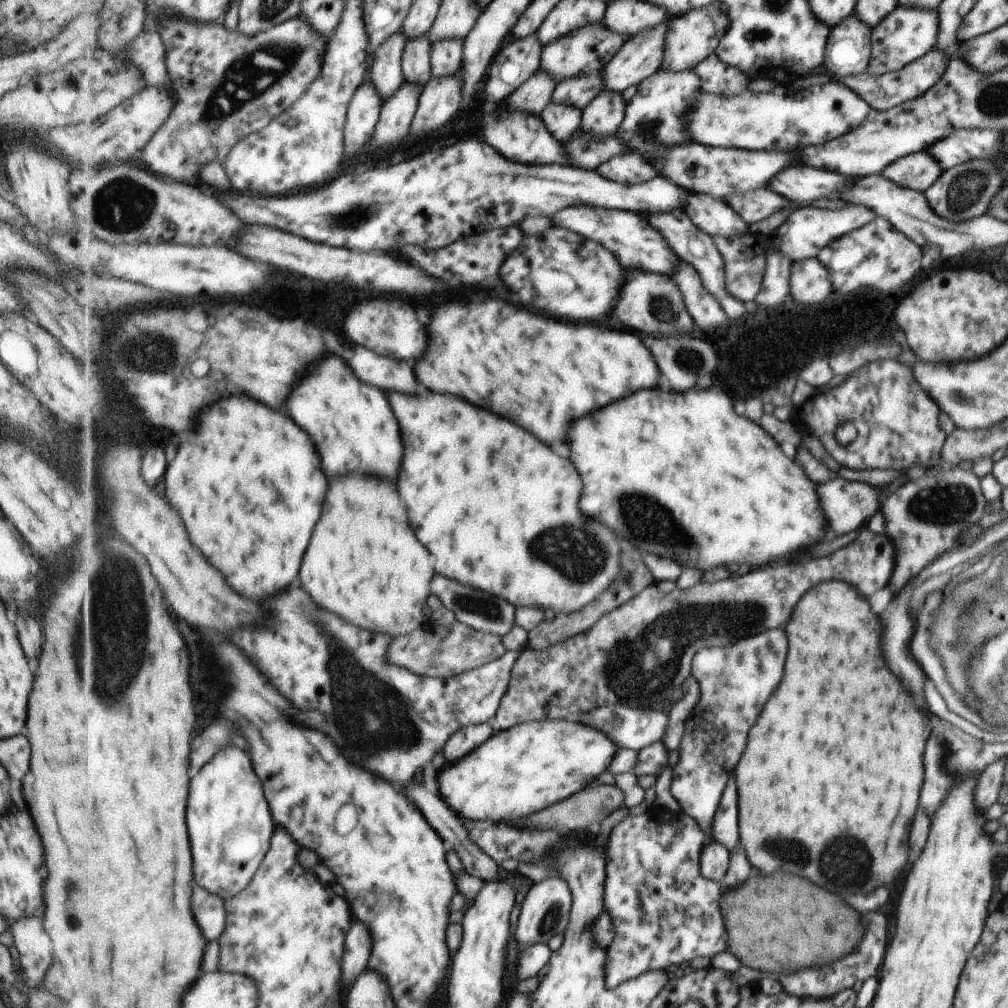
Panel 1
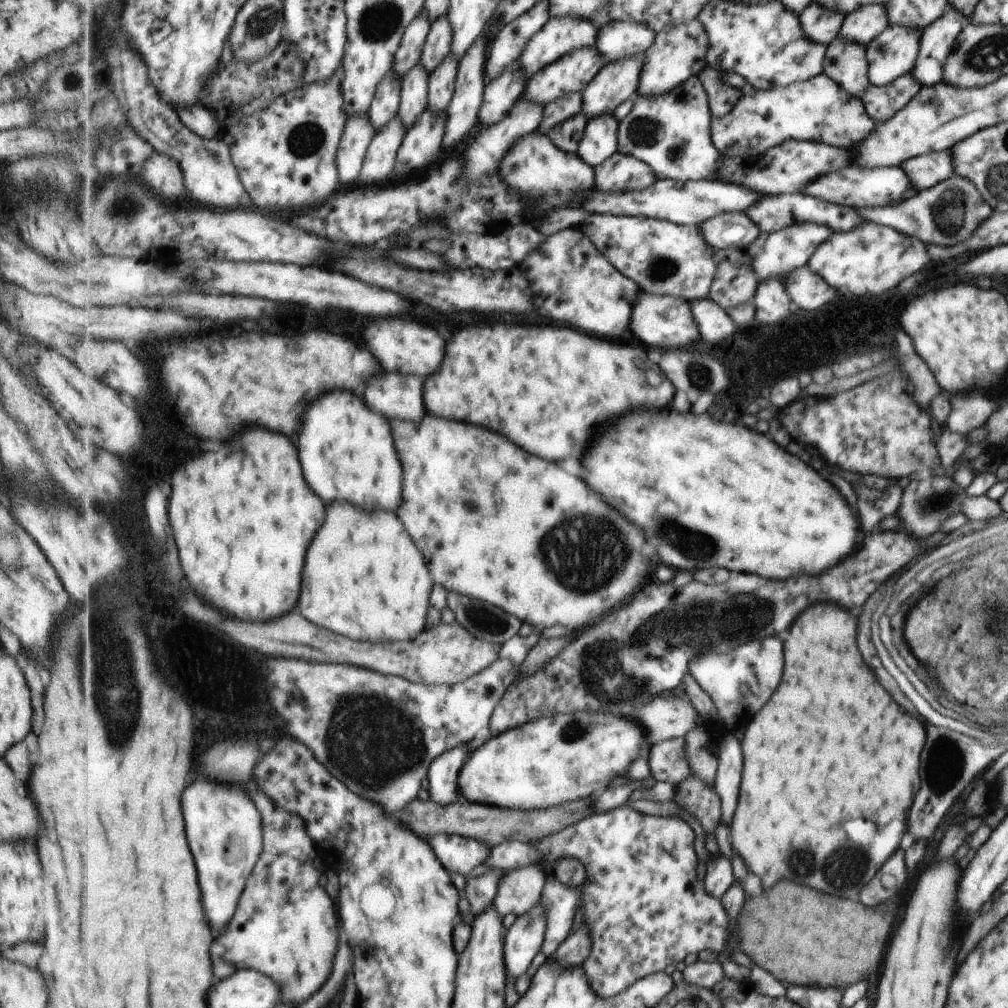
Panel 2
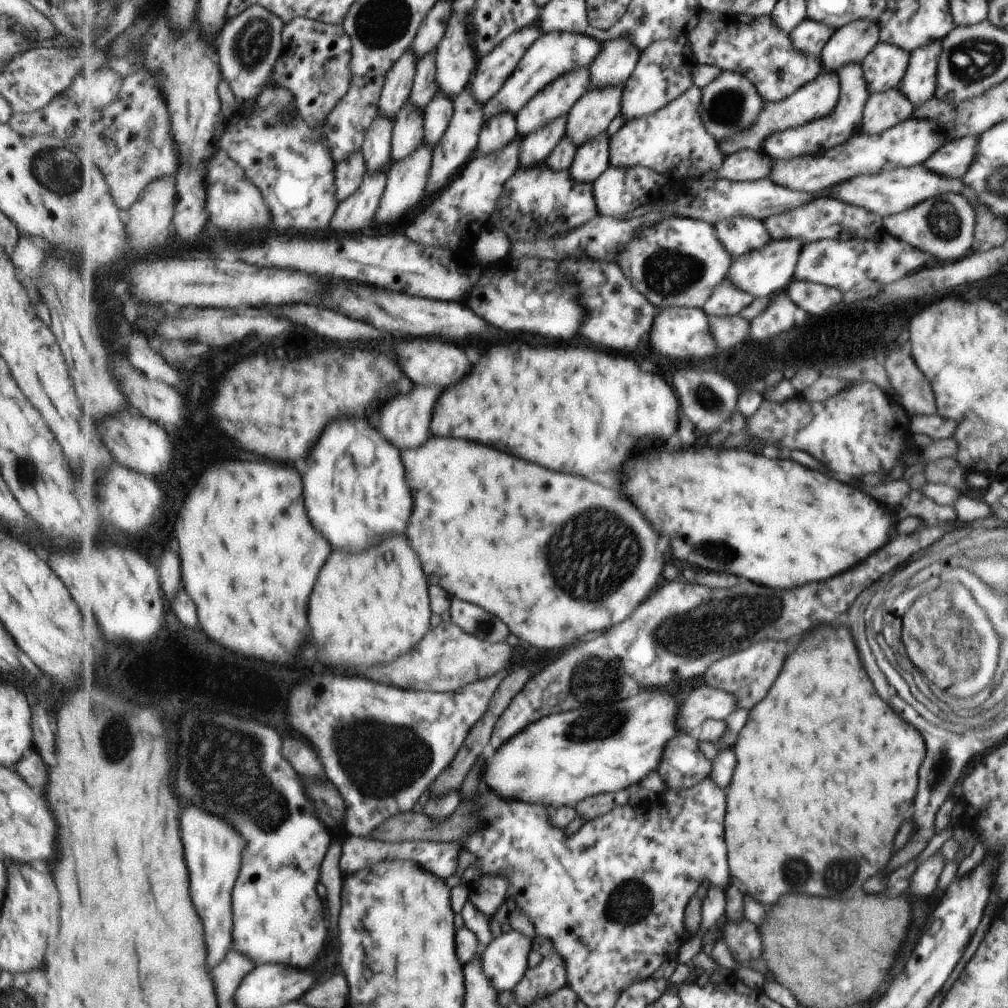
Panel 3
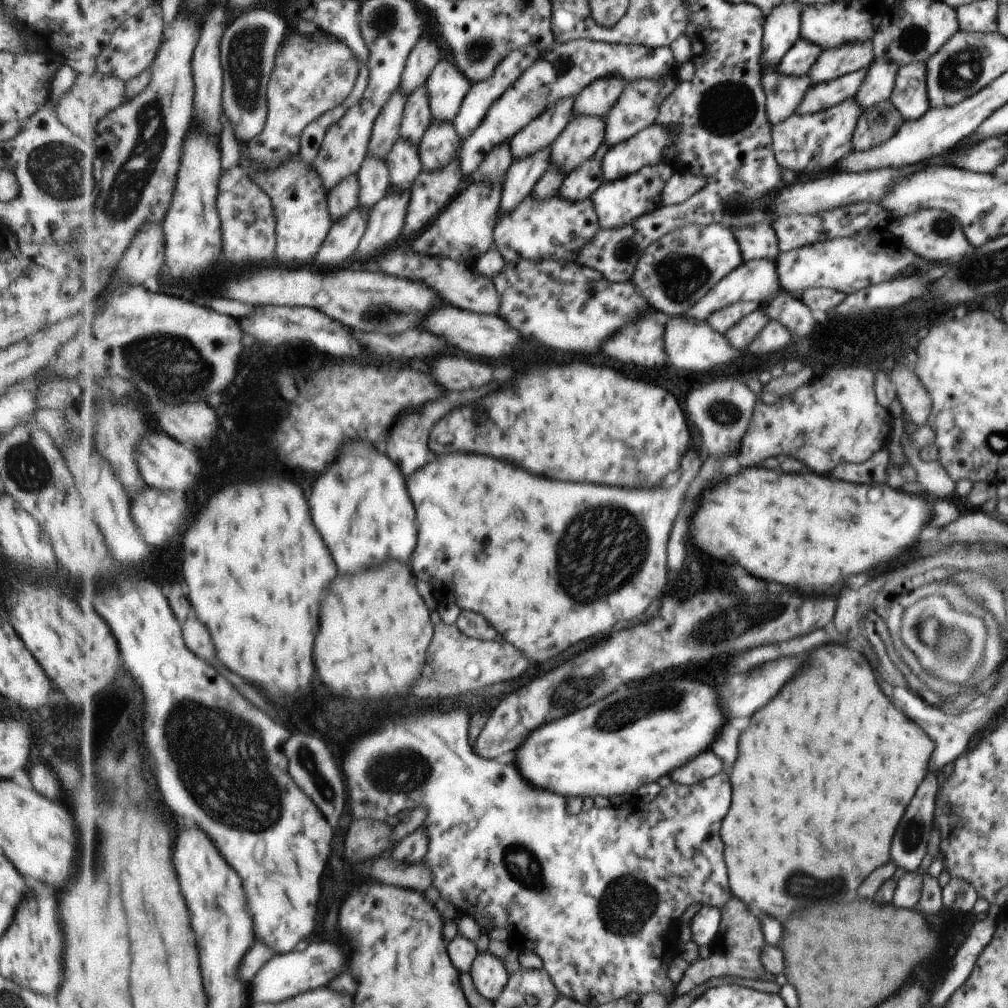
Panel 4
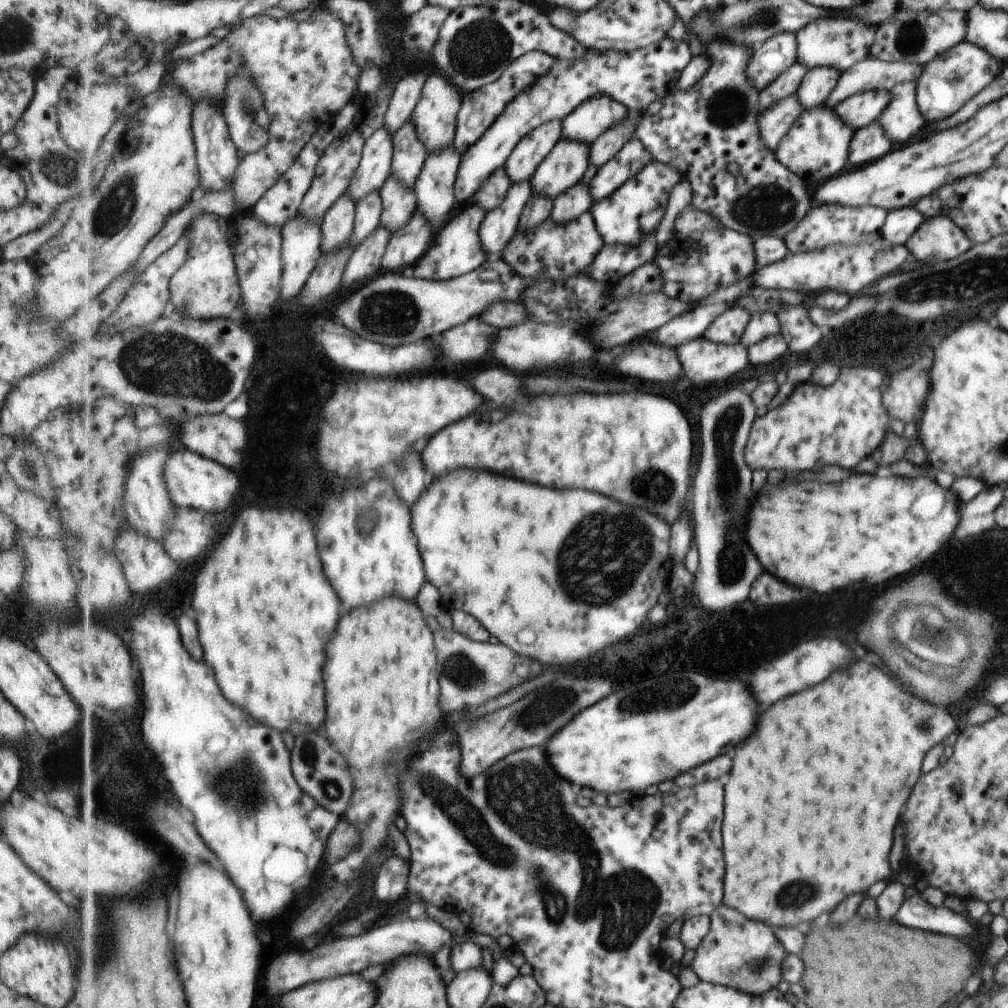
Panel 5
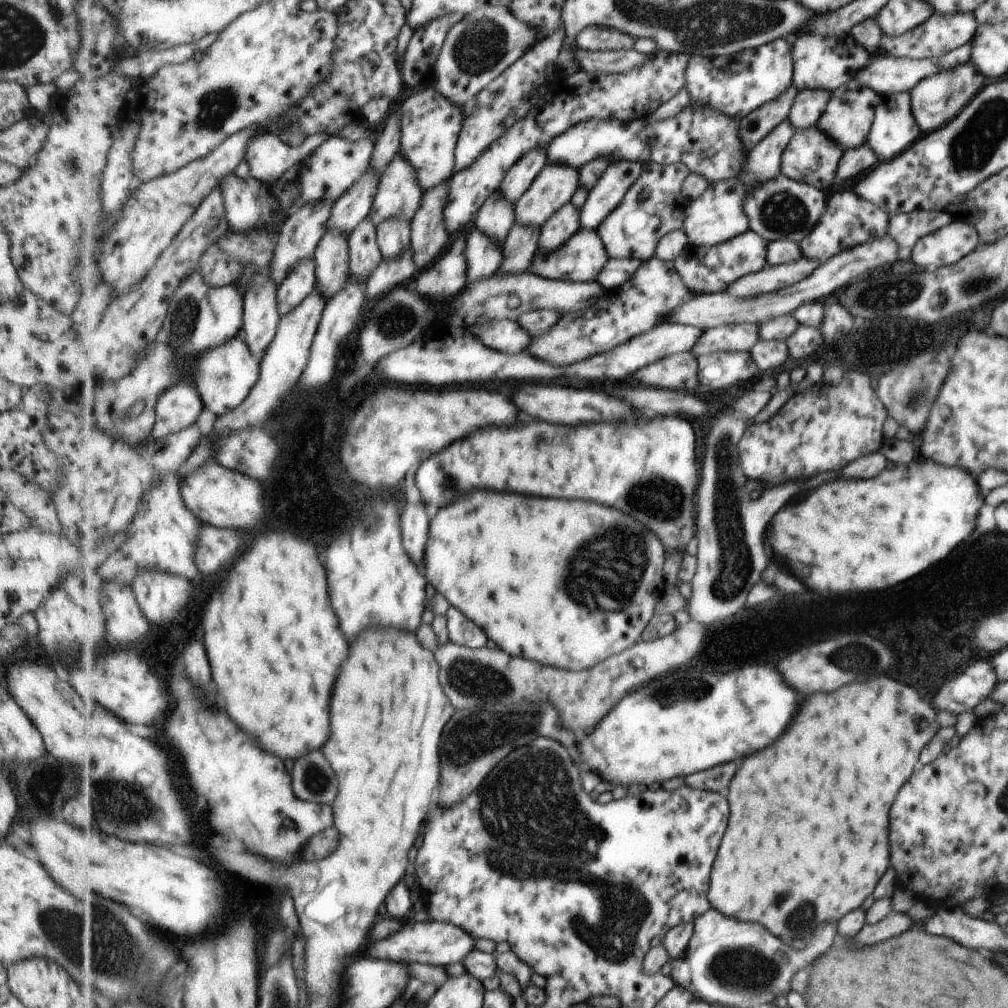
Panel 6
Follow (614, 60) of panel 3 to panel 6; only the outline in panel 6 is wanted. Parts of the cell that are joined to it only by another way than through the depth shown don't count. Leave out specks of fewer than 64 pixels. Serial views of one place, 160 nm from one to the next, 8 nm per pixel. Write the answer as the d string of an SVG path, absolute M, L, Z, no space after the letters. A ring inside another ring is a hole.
M611 118L581 121L555 137L547 149L549 163L569 165L579 170L594 158L603 155L609 157L612 162L628 160L645 164L651 159L650 136L644 119L622 121Z

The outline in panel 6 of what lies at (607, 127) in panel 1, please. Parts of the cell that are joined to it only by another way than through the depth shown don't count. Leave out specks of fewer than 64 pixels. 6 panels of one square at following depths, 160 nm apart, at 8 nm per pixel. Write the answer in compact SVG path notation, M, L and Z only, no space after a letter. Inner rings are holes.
M573 204L562 206L545 225L542 226L539 251L550 253L561 248L579 229L582 228L580 210Z

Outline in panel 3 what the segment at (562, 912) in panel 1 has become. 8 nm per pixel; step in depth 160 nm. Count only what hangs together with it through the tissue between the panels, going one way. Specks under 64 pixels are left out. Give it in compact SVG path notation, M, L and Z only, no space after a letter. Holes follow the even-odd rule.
M511 929L508 933L503 933L499 938L491 940L484 948L482 956L485 958L485 966L487 966L487 974L494 982L494 985L502 992L503 990L514 990L514 988L526 976L526 972L530 968L530 952L533 946L533 939L525 933Z

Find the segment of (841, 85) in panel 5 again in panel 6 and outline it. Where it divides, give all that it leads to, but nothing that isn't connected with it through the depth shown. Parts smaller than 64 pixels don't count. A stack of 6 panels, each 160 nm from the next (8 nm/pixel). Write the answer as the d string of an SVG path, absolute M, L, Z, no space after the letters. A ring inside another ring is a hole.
M970 42L937 58L910 59L907 57L890 57L884 53L872 56L870 61L853 75L853 82L859 86L870 88L878 96L895 93L909 93L924 78L939 71L951 70L954 66L970 62Z

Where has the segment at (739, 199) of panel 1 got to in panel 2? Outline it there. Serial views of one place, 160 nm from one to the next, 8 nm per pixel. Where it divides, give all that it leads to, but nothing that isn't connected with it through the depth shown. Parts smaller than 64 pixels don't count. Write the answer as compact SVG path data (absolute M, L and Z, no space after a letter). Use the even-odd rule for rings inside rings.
M781 193L778 195L765 195L759 197L754 205L749 205L746 210L747 218L758 226L762 232L775 232L795 223L810 222L819 223L831 227L834 232L848 231L862 223L863 220L856 213L852 206L836 205L832 202L825 202L823 199L811 198L805 193Z

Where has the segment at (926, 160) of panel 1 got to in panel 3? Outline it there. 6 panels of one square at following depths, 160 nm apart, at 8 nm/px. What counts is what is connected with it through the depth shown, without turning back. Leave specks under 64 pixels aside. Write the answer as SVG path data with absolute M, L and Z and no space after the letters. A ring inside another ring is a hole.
M977 135L945 142L922 165L939 176L948 179L961 179L969 169L971 160L974 160L973 154L977 148L977 142Z

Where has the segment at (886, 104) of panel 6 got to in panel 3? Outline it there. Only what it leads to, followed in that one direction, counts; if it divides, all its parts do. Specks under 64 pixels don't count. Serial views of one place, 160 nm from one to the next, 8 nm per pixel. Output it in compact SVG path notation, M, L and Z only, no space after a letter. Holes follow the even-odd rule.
M941 41L915 47L909 55L905 74L899 90L912 102L913 107L929 100L934 94L936 64L941 50Z

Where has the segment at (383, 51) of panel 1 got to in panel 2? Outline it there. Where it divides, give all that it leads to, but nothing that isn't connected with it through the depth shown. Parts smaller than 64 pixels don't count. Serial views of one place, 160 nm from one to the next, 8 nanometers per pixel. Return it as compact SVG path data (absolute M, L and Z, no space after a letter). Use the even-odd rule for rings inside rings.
M391 67L383 82L379 84L378 91L368 116L376 128L376 134L383 130L389 121L398 114L402 102L402 82L398 72Z

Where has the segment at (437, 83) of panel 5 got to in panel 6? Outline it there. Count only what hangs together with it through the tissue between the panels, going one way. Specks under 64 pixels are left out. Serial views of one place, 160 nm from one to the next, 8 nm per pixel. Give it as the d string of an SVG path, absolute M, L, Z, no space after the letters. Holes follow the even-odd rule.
M435 85L418 89L398 108L402 116L401 154L415 167L420 185L426 193L431 187L453 176L465 114L462 107L448 99Z

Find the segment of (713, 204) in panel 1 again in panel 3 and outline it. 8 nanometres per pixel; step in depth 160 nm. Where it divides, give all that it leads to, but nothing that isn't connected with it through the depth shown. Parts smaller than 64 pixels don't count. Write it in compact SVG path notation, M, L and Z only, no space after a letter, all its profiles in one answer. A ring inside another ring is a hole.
M744 216L722 220L716 224L716 229L719 240L735 260L771 239L762 221Z

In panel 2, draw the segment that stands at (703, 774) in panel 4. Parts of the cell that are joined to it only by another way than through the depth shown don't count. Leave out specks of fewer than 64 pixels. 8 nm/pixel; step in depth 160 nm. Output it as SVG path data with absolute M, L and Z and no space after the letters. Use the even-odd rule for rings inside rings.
M674 738L657 743L647 753L651 775L657 781L677 786L692 773L686 757L686 739Z

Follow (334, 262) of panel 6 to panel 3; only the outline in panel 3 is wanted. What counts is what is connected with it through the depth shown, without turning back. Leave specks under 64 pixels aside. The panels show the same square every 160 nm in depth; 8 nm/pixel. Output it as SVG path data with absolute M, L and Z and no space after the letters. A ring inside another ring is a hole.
M362 150L354 152L349 158L336 164L337 198L340 202L359 190L367 168Z

